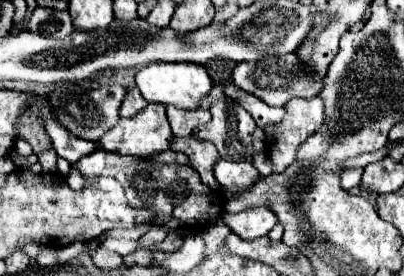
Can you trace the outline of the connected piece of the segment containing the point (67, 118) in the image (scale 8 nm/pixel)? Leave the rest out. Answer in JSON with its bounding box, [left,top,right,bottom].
[47,84,127,140]

